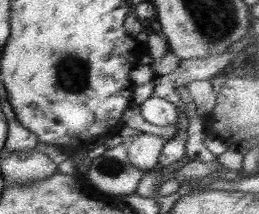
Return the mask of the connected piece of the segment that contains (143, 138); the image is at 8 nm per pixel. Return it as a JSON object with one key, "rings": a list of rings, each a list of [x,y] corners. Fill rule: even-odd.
{"rings":[[[139,132],[127,147],[129,162],[141,170],[150,170],[159,162],[164,144],[162,136]]]}

